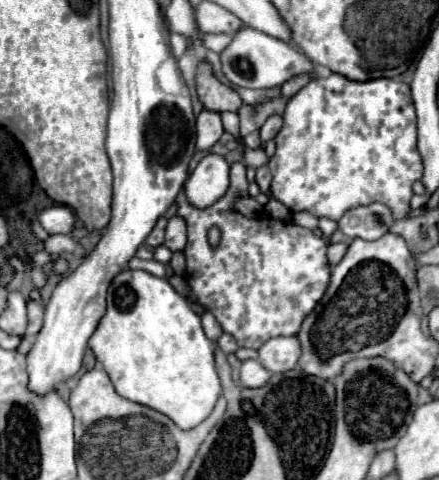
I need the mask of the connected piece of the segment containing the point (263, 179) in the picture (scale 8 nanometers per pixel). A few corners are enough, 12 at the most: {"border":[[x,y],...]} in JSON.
{"border":[[259,167],[255,181],[261,191],[271,187],[271,173],[267,167]]}

